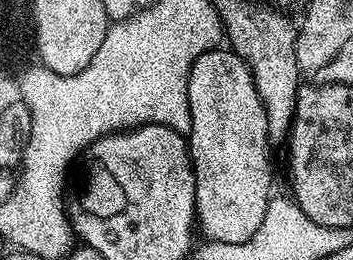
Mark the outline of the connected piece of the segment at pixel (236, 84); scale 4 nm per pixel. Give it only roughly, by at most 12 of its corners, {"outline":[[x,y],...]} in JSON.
{"outline":[[227,47],[188,75],[196,224],[243,244],[271,202],[267,117]]}

